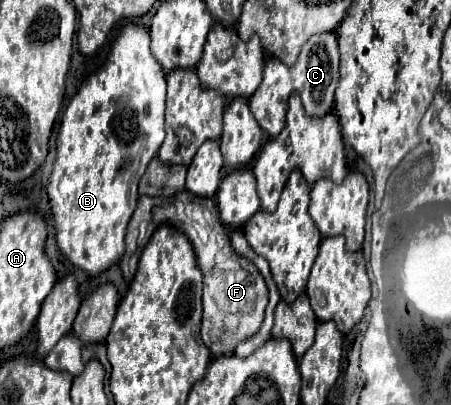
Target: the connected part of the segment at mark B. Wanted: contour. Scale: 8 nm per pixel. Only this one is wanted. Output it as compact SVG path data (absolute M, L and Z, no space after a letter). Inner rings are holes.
M126 24L112 40L104 64L80 82L78 92L72 96L62 114L48 196L60 252L88 274L100 274L124 254L124 236L136 210L138 182L164 140L164 102L166 72L162 72L160 62L154 60L150 50L150 34L144 26Z

